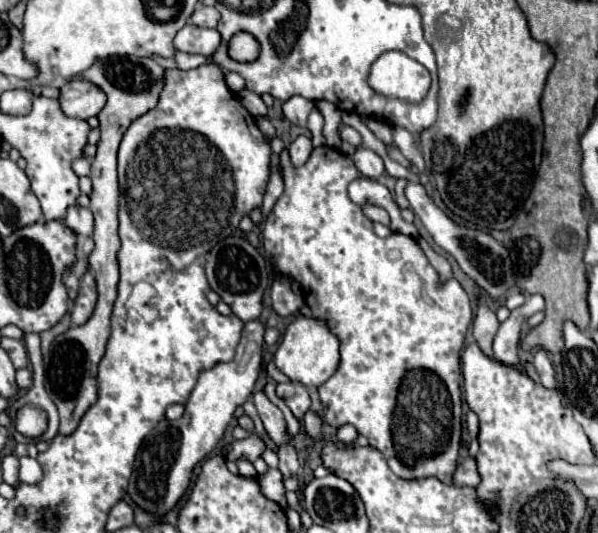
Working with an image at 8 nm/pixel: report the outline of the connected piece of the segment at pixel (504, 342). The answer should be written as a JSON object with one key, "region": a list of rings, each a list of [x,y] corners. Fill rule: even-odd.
{"region":[[[530,295],[524,305],[514,309],[510,317],[500,325],[500,331],[494,339],[494,357],[504,363],[504,365],[514,365],[518,363],[518,339],[520,339],[520,327],[522,323],[544,309],[544,299],[542,295]]]}

